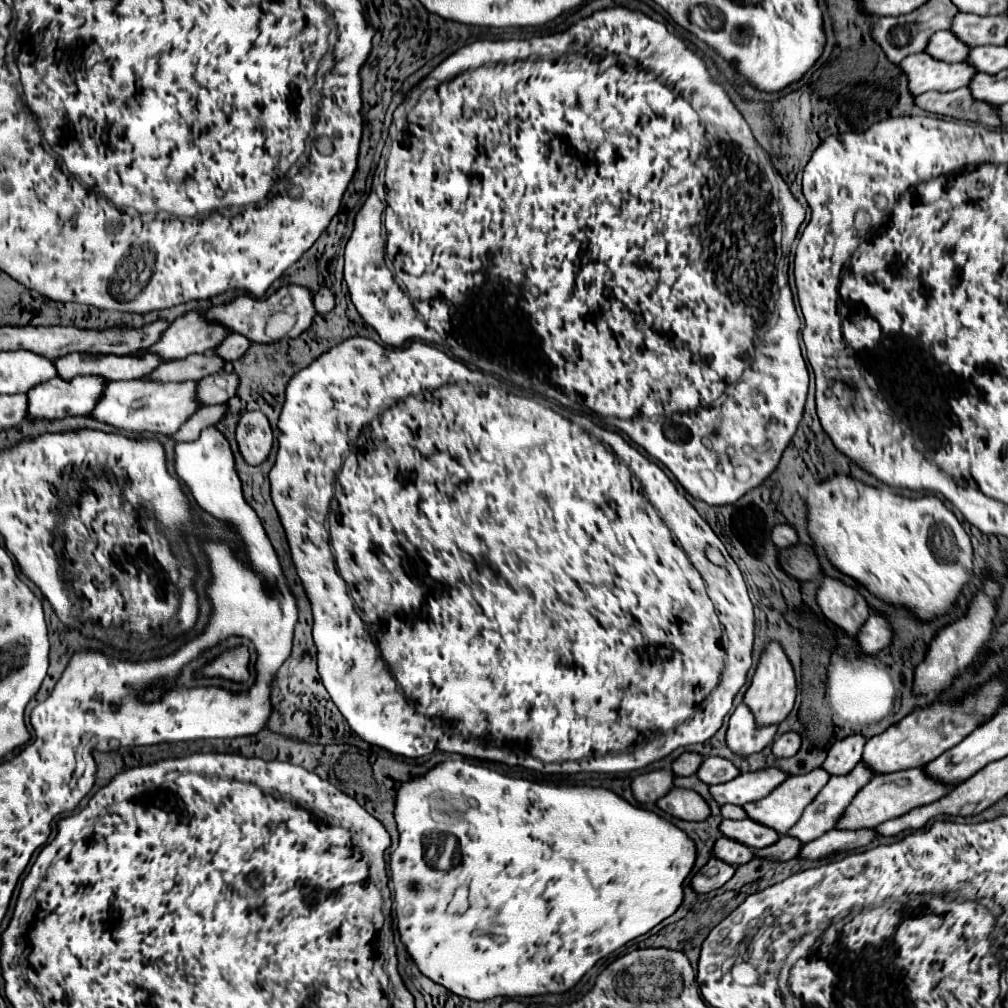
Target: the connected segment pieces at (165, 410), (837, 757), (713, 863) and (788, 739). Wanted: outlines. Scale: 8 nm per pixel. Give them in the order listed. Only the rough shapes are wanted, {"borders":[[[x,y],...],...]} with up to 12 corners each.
{"borders":[[[197,382],[105,384],[91,418],[131,434],[173,434]],[[863,736],[835,742],[823,762],[831,776],[851,772],[861,760]],[[711,858],[689,882],[697,894],[721,888],[735,868]],[[795,732],[775,738],[775,758],[797,754],[801,738]]]}

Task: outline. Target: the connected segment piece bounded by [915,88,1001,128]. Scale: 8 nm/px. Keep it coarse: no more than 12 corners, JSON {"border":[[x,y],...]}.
{"border":[[967,88],[915,98],[921,110],[989,128],[1001,126],[995,108]]}

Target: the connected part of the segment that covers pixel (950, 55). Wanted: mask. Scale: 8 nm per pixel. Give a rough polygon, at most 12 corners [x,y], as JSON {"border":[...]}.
{"border":[[949,30],[935,32],[923,52],[953,64],[969,48]]}

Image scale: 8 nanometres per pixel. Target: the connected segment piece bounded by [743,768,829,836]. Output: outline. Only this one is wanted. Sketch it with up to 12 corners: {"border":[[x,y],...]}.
{"border":[[815,768],[789,776],[757,802],[743,804],[747,816],[785,834],[803,808],[827,784]]}

